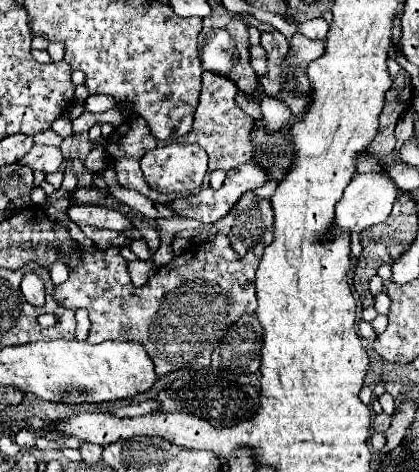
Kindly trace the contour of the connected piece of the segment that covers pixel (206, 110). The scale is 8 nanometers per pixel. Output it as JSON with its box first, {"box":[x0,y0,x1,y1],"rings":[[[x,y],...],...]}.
{"box":[185,72,253,174],"rings":[[[203,72],[203,86],[201,86],[201,96],[199,104],[195,110],[195,122],[193,130],[185,136],[185,142],[197,142],[201,148],[205,148],[208,157],[208,174],[214,170],[231,170],[241,164],[245,164],[253,156],[253,146],[251,146],[251,132],[253,132],[253,118],[245,114],[237,102],[237,84],[233,80],[213,74],[213,72]]]}

